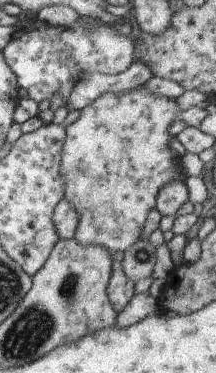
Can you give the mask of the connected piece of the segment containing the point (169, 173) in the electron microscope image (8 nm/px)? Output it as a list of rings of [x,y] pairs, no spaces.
[[[137,87],[123,93],[96,97],[93,103],[80,111],[78,119],[65,128],[66,138],[61,152],[62,192],[63,198],[78,215],[73,239],[84,246],[124,252],[140,238],[145,216],[154,208],[157,190],[171,180],[183,183],[179,157],[174,157],[167,149],[171,135],[165,131],[178,115],[173,98],[155,98]]]

